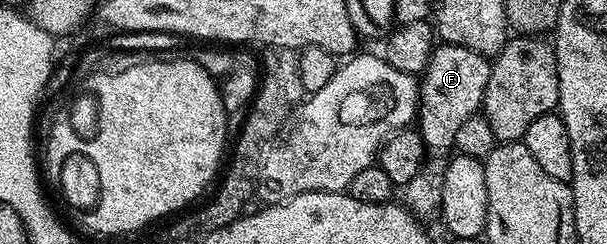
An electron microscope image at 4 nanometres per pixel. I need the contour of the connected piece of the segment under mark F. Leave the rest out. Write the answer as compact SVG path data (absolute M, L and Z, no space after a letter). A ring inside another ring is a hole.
M441 43L434 48L425 72L420 74L421 100L417 103L415 128L425 144L425 158L415 179L400 186L399 197L405 208L422 223L429 223L432 217L437 219L441 216L443 175L455 149L455 135L464 121L484 106L487 79L491 79L492 70L490 58L486 54L471 51L471 47Z

